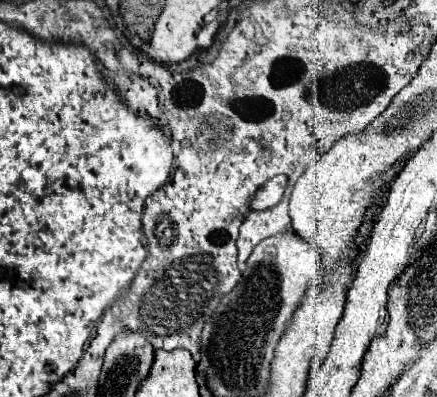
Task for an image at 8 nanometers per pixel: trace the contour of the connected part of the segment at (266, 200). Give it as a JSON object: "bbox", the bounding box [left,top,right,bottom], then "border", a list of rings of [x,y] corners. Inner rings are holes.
{"bbox":[249,176,287,210],"border":[[[273,176],[269,182],[265,182],[253,194],[253,200],[249,200],[249,208],[253,208],[253,210],[271,208],[273,204],[277,204],[277,200],[281,200],[285,186],[287,186],[287,178],[285,176]]]}

